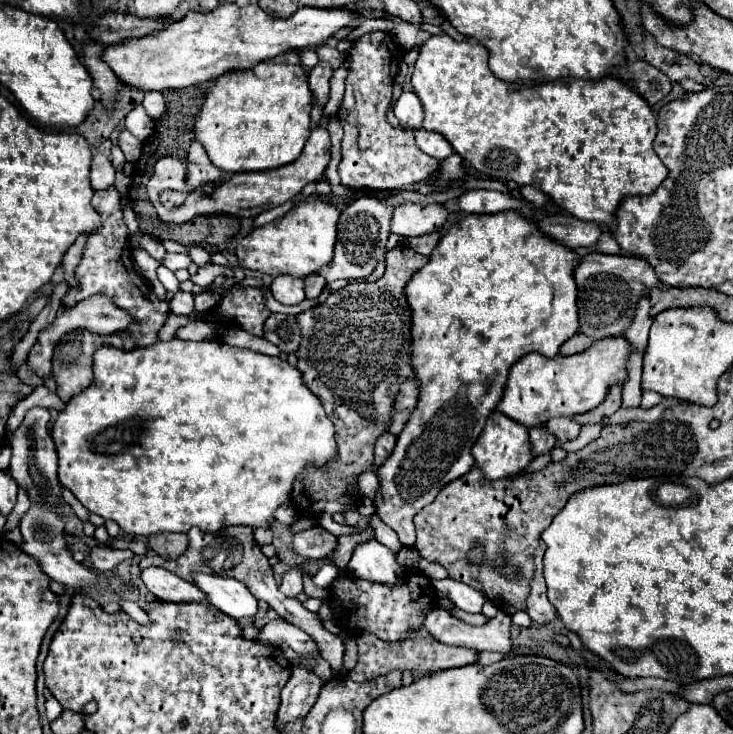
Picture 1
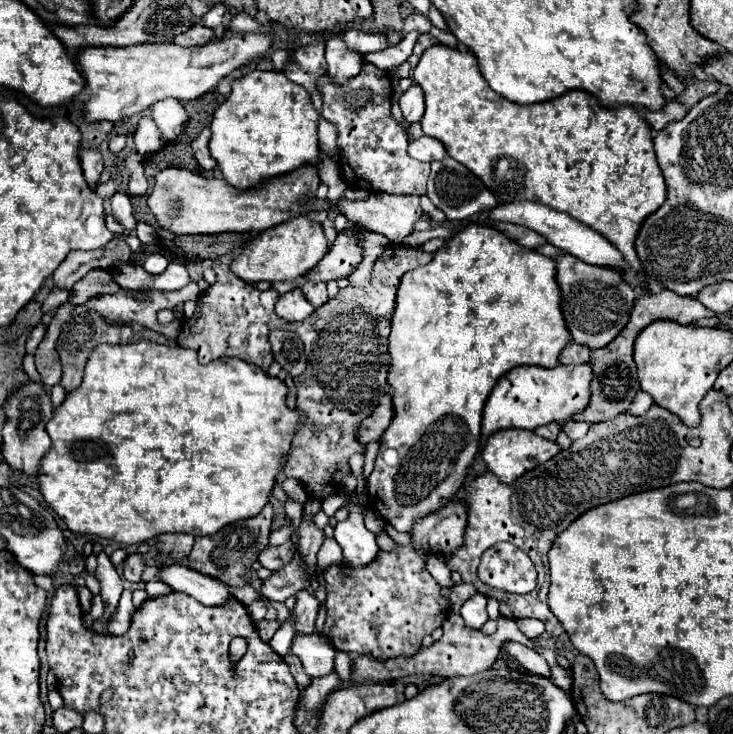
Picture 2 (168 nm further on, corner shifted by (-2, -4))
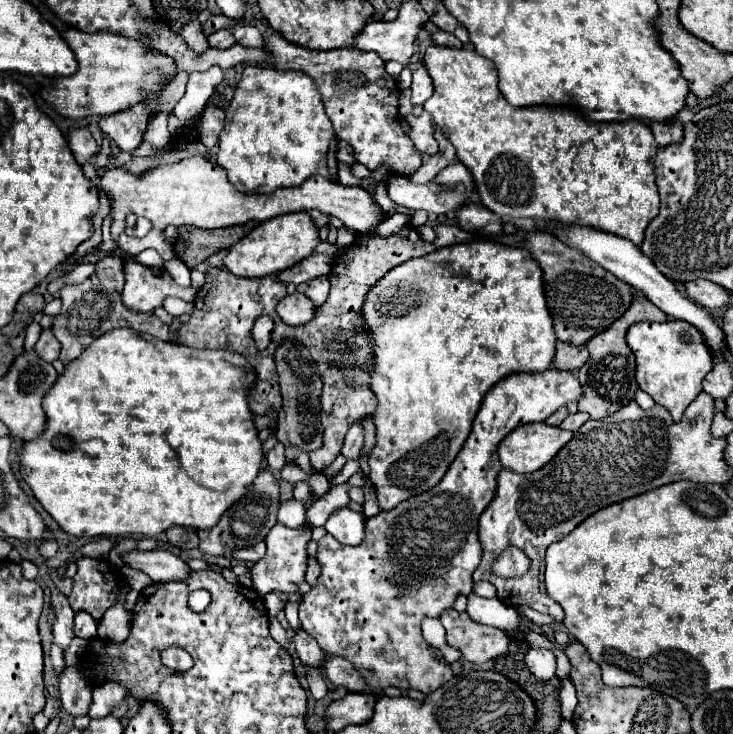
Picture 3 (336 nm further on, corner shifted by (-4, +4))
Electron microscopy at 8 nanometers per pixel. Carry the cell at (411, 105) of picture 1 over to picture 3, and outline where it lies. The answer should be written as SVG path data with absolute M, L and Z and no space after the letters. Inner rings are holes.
M421 66L413 72L413 84L411 84L411 102L413 102L413 106L423 104L427 98L431 98L431 94L433 94L433 80L431 80L427 68Z

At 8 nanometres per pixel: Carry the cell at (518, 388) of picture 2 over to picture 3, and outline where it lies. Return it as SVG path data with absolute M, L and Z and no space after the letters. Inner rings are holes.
M547 368L539 374L513 374L499 380L483 400L473 420L469 440L465 440L447 474L433 490L407 498L405 502L397 504L395 510L379 512L377 516L367 518L367 536L359 546L339 544L331 534L325 534L319 540L317 562L321 566L321 574L317 584L307 594L303 594L299 602L299 620L303 630L319 642L327 656L339 654L341 658L347 658L361 672L367 684L377 690L395 686L399 690L413 688L423 694L431 694L453 678L451 666L443 660L437 660L429 650L429 644L423 640L421 620L439 618L447 608L453 606L459 594L469 596L473 590L471 574L479 566L483 554L477 524L487 504L495 498L497 474L503 468L497 458L497 446L517 426L543 422L557 408L571 400L579 400L579 396L581 384L575 374L561 372L557 368Z

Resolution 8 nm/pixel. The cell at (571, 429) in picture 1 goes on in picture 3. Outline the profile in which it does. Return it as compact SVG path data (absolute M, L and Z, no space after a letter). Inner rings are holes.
M577 412L577 414L569 414L563 422L561 422L561 428L563 430L571 430L571 432L577 432L585 422L589 420L589 416L585 412Z

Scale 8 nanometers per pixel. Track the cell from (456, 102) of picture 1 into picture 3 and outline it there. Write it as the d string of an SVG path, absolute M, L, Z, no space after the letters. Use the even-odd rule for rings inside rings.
M431 46L425 54L425 66L433 78L435 84L435 94L423 104L425 110L431 114L435 126L439 126L443 130L443 134L447 136L447 140L455 146L457 150L457 160L461 164L467 166L467 170L471 172L473 180L475 180L475 190L483 202L485 208L489 208L491 212L499 214L501 218L533 218L533 220L545 220L545 222L559 222L559 224L575 224L575 226L591 226L595 230L607 232L607 234L615 234L621 238L631 240L635 246L639 246L643 242L643 232L649 226L649 222L659 214L659 192L657 192L657 184L655 184L655 174L653 174L653 160L655 154L659 150L653 132L647 124L643 124L641 120L629 120L629 122L621 122L621 124L595 124L589 122L581 116L577 116L573 110L569 108L513 108L503 94L497 90L497 72L495 66L491 66L493 62L475 54L475 50L467 50L467 48L443 48L443 46Z

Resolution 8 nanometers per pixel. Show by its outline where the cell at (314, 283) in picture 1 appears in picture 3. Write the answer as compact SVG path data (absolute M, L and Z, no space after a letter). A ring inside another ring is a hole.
M319 276L319 278L311 280L309 286L307 286L307 290L305 290L305 296L315 306L321 306L327 300L327 294L329 294L329 278L327 276Z

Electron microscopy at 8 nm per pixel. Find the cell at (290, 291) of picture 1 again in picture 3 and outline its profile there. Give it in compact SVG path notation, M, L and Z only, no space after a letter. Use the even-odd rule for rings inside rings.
M295 292L295 294L285 296L277 304L277 314L289 326L303 326L303 324L307 324L313 318L315 306L305 294Z

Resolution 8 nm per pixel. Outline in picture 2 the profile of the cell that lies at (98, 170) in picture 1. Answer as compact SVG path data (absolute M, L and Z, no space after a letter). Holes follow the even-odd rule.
M81 150L81 166L83 166L85 180L89 184L99 182L101 172L103 172L103 158L97 150Z

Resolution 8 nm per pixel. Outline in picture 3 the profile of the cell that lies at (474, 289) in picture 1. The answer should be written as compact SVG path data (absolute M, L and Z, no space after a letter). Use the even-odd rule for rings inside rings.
M473 240L473 242L435 250L425 258L407 260L407 262L395 266L391 272L387 272L387 276L383 276L383 280L379 280L375 284L375 288L371 288L371 292L367 292L367 300L363 302L363 320L367 324L367 334L371 336L371 344L373 344L375 364L373 364L371 388L379 402L377 410L373 414L377 434L375 434L375 448L369 454L369 480L375 488L381 510L391 510L399 502L403 502L411 496L423 494L439 484L439 480L447 472L449 464L455 460L457 452L465 444L465 440L471 432L473 418L477 416L479 406L493 384L497 384L501 378L515 374L515 372L543 372L551 366L553 356L555 356L557 338L555 338L555 330L551 324L551 314L547 310L541 276L543 276L543 272L539 268L539 264L525 250L515 248L515 246L503 246L503 244L489 242L489 240Z

